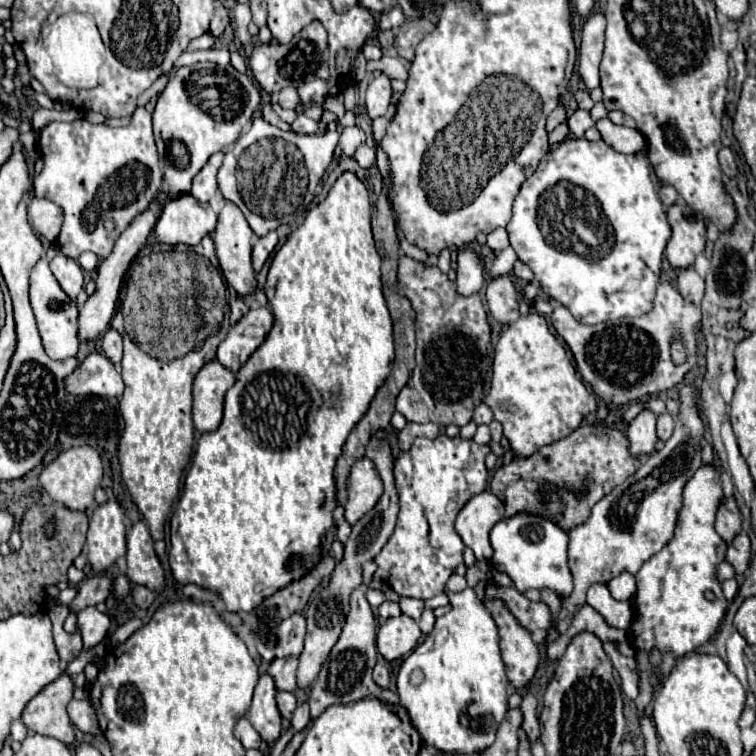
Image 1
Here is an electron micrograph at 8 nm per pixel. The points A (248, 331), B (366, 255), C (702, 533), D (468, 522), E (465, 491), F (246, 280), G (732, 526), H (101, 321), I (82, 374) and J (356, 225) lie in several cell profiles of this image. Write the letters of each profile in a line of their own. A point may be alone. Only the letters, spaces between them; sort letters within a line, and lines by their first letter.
A
B J
C
D
E
F
G
H
I

